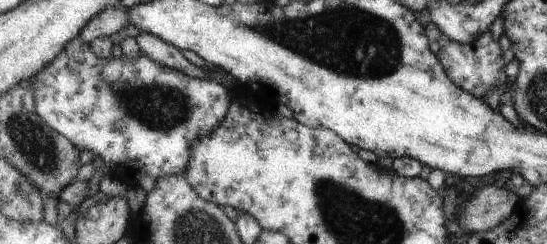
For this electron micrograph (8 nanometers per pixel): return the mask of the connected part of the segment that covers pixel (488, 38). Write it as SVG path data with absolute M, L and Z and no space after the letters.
M487 30L485 34L481 34L481 36L476 39L476 42L471 42L471 44L461 44L461 42L451 40L451 38L442 34L438 39L440 49L436 55L439 61L442 62L443 68L446 69L447 76L449 76L459 88L474 93L475 96L484 99L485 96L483 96L483 94L485 94L491 86L503 86L503 88L507 88L508 91L511 90L512 81L509 79L509 76L507 76L507 64L505 64L505 58L503 58L505 51L501 50L498 41L499 38L493 38L493 34L491 34L490 30Z

